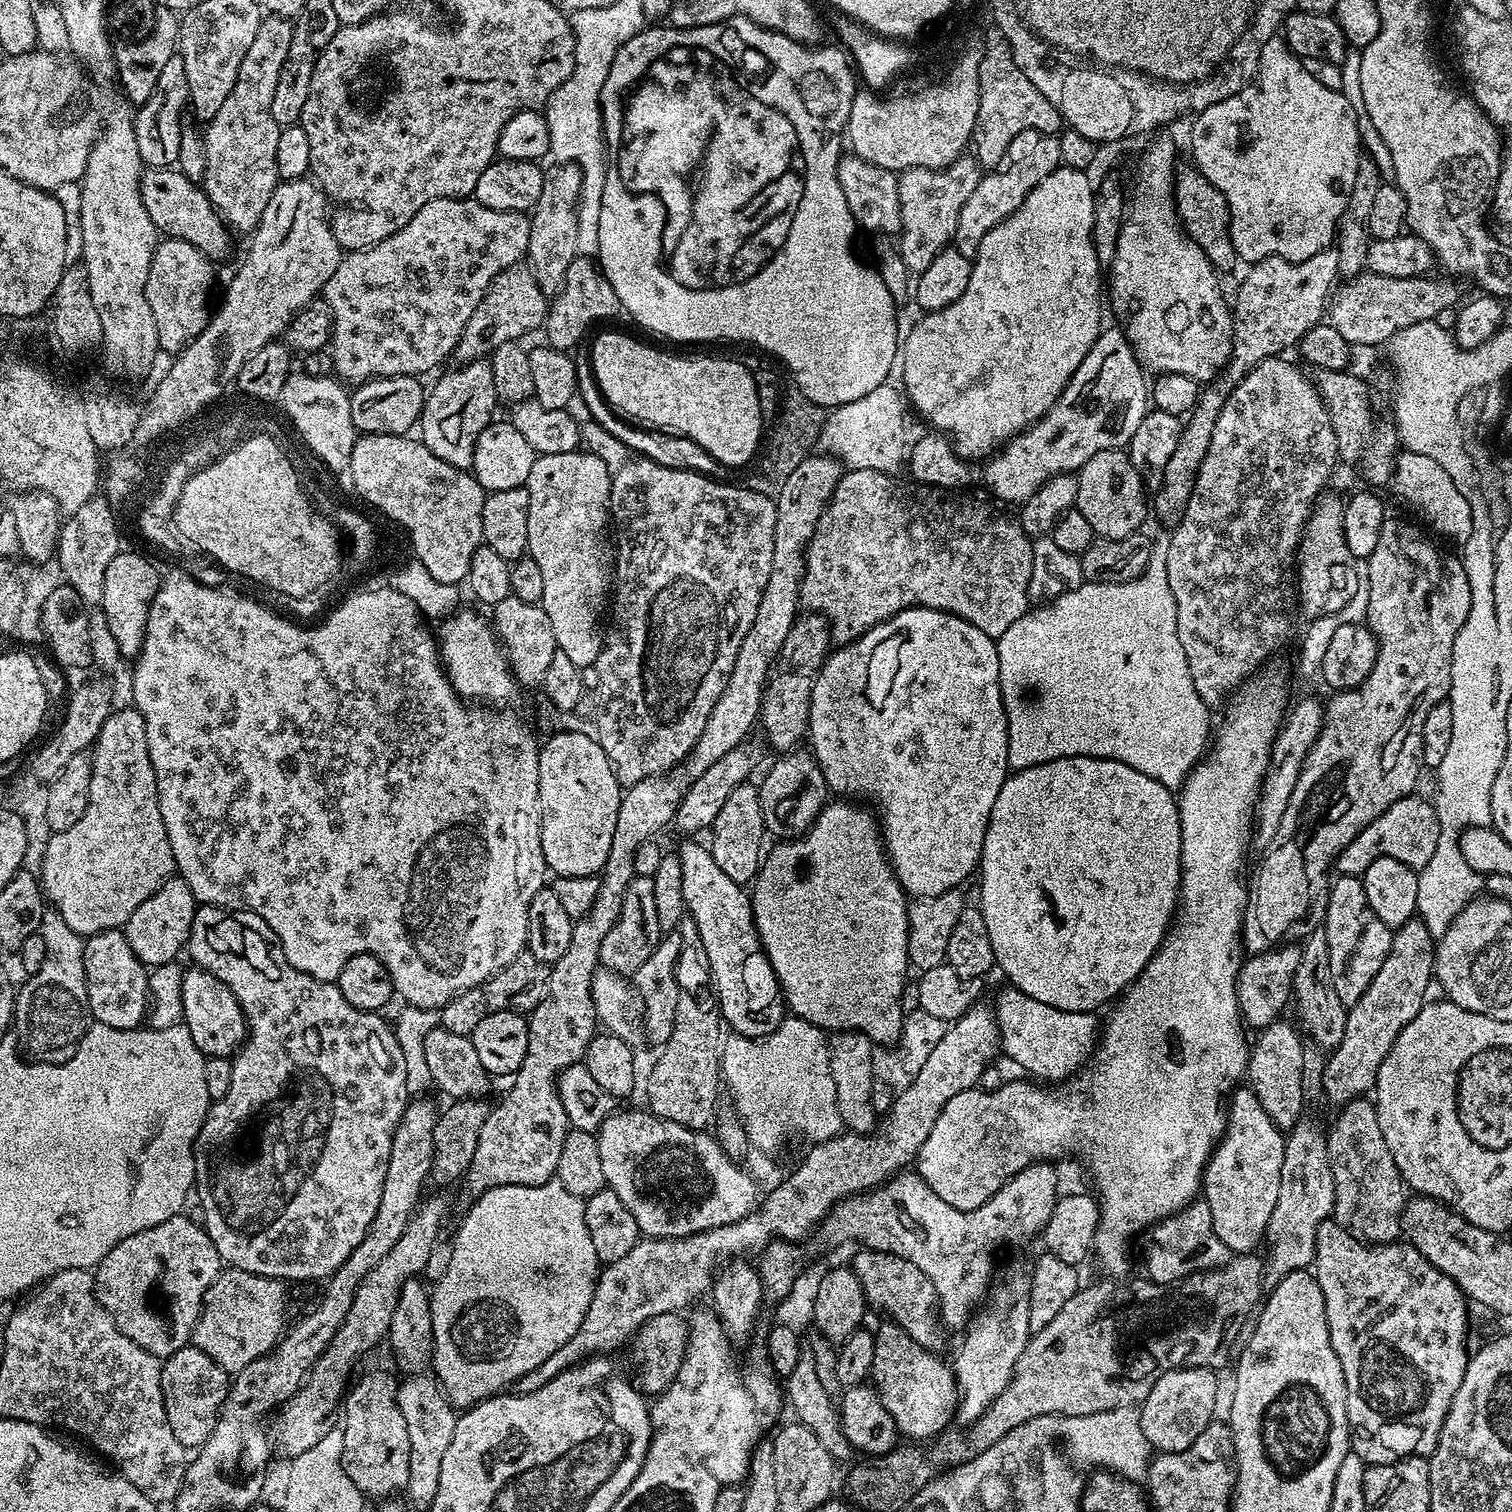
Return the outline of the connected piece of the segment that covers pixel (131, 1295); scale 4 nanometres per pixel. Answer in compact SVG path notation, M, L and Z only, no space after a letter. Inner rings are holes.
M181 1214L166 1222L158 1222L158 1226L150 1226L150 1230L142 1230L138 1234L130 1234L130 1238L122 1238L122 1242L118 1242L118 1246L114 1246L114 1250L110 1250L110 1254L106 1254L106 1258L102 1258L102 1262L94 1269L96 1297L100 1300L101 1306L107 1310L110 1318L118 1326L118 1330L122 1330L122 1334L126 1334L126 1338L130 1338L130 1342L138 1342L138 1346L142 1346L142 1350L146 1350L157 1358L167 1358L189 1343L192 1327L196 1324L197 1317L200 1316L200 1306L204 1303L204 1296L208 1292L209 1286L215 1282L222 1271L222 1261L214 1242L210 1242L207 1232L197 1221L195 1224L186 1217L187 1215Z

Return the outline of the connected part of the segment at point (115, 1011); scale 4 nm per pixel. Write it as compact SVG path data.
M119 928L102 930L84 941L84 969L88 1011L97 1024L114 1026L118 1030L139 1028L145 1023L148 995L149 969L130 950L123 931Z

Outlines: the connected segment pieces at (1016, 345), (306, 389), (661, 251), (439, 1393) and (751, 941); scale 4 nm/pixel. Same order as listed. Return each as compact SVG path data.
M1055 168L1050 174L1046 174L1046 178L1042 178L1042 182L1034 190L1030 190L1030 194L1026 198L1026 202L1022 202L1022 206L1018 210L1014 210L1014 214L1010 214L1010 218L1006 218L998 226L994 226L994 230L990 230L990 234L986 234L986 238L982 238L982 242L978 246L976 255L972 260L972 273L970 274L970 282L966 282L966 290L962 294L962 298L958 298L958 302L954 302L950 306L946 306L937 312L929 312L921 315L921 320L913 326L908 332L908 337L902 340L902 364L904 360L904 384L902 388L907 393L906 400L909 405L925 420L928 424L933 424L935 431L940 434L947 434L954 441L954 451L961 461L968 460L983 461L985 458L991 457L1005 442L1013 440L1019 432L1025 432L1037 420L1041 420L1044 415L1051 410L1054 402L1062 394L1064 387L1070 382L1070 378L1074 374L1074 370L1078 370L1078 366L1082 366L1082 358L1086 358L1086 354L1090 350L1090 346L1094 346L1094 342L1099 338L1102 331L1102 323L1100 324L1100 271L1102 265L1100 259L1096 256L1096 248L1092 244L1092 227L1094 226L1094 218L1096 217L1096 193L1094 191L1093 181L1088 181L1089 173L1079 168Z
M303 370L293 371L280 391L279 407L284 407L290 423L296 427L302 444L324 463L333 474L349 471L351 451L358 437L354 418L350 418L349 389L332 376L311 376Z
M731 16L731 18L730 18L730 19L729 19L729 20L723 20L723 21L722 21L722 22L718 22L718 23L717 23L717 24L707 24L707 25L706 25L706 26L698 26L698 27L697 27L697 28L673 28L673 27L671 27L671 26L663 26L663 27L664 27L664 28L651 28L651 26L648 26L648 27L645 27L645 28L644 28L644 29L643 29L643 30L642 30L642 31L640 31L640 33L639 33L639 34L637 34L637 36L635 36L635 37L634 37L634 38L630 38L630 42L626 42L626 43L625 43L625 44L624 44L624 45L623 45L623 46L621 46L621 47L620 47L620 49L619 49L619 50L618 50L618 54L617 54L617 55L616 55L616 57L615 57L615 58L614 58L614 62L613 62L613 63L612 63L612 65L611 65L611 66L610 66L610 74L609 74L609 75L608 75L608 77L607 77L607 78L606 78L606 86L602 86L602 94L601 94L601 95L600 95L600 122L601 122L601 125L602 125L602 127L603 127L603 130L604 130L604 142L605 142L605 145L606 145L606 163L607 163L607 166L608 166L608 169L607 169L607 170L606 170L606 186L605 186L605 187L604 187L604 189L603 189L603 190L602 190L602 214L601 214L601 215L600 215L600 216L599 216L599 217L598 217L598 246L599 246L599 247L600 247L600 250L599 250L599 253L598 253L598 263L599 263L599 265L600 265L600 267L601 267L601 268L603 268L603 270L604 270L604 277L605 277L605 278L606 278L606 279L608 279L608 281L609 281L609 282L610 282L610 286L614 286L614 294L618 294L618 298L619 298L619 299L620 299L620 306L621 306L621 309L623 309L623 311L624 311L624 312L625 312L625 313L626 313L626 312L627 312L627 311L628 311L628 312L629 312L629 314L630 314L630 315L632 315L632 316L633 316L633 318L634 318L634 319L636 319L636 320L637 320L637 322L638 322L638 323L640 323L640 324L641 324L641 326L642 326L642 327L644 327L644 328L649 328L649 330L650 330L650 331L652 331L652 332L657 332L657 334L658 334L658 335L660 335L660 336L665 336L665 338L666 338L666 339L668 339L668 340L749 340L749 342L750 342L750 343L752 343L752 344L757 344L757 346L758 346L758 347L760 347L760 348L765 348L765 350L766 350L766 351L768 351L768 352L773 352L773 354L774 354L774 355L776 355L776 356L777 356L777 358L778 358L778 359L780 359L780 360L781 360L781 362L782 362L782 363L784 363L784 364L785 364L785 366L786 366L786 367L788 367L788 368L789 368L789 370L790 370L790 371L792 371L792 376L793 376L793 378L794 378L794 379L796 379L796 384L795 384L795 387L796 387L796 388L797 388L797 389L798 389L798 391L800 391L800 392L801 392L801 393L802 393L802 394L806 394L806 398L810 398L810 399L811 399L811 400L813 400L813 401L814 401L814 403L816 403L816 404L819 404L819 405L820 405L820 407L821 407L821 408L823 408L823 409L825 409L825 410L831 410L831 409L834 409L834 408L838 408L838 407L840 407L840 406L842 406L842 405L843 405L843 404L844 404L844 403L848 403L848 402L855 402L855 401L857 401L857 400L858 400L858 398L863 398L863 397L865 397L865 395L866 395L866 394L868 394L868 393L869 393L869 392L870 392L870 390L875 390L875 389L877 389L877 387L878 387L878 386L882 386L882 385L883 385L883 384L887 384L887 383L889 383L889 380L890 380L890 377L891 377L891 376L888 376L888 375L890 375L890 374L891 374L891 372L892 372L892 363L894 363L894 362L895 362L895 360L896 360L896 363L897 363L897 360L898 360L898 336L897 336L897 340L896 340L896 312L898 312L898 305L897 305L897 304L896 304L896 303L894 303L894 301L893 301L893 300L892 300L892 299L891 299L891 298L890 298L890 292L889 292L889 291L888 291L888 290L886 290L886 286L885 286L885 285L883 285L883 283L882 283L882 278L878 278L878 274L877 274L877 273L876 273L876 270L875 270L875 267L872 267L872 266L869 266L869 265L868 265L868 264L867 264L867 263L865 263L865 264L866 264L866 265L864 265L864 264L863 264L863 262L862 262L862 261L860 261L860 260L859 260L859 258L858 258L858 257L856 257L856 256L855 256L855 254L854 254L854 253L852 253L852 243L854 243L854 242L855 242L855 240L856 240L856 232L857 232L857 233L858 233L858 225L857 225L857 222L856 222L856 220L855 220L855 219L854 219L854 217L853 217L853 216L852 216L852 215L851 215L851 214L850 214L850 206L846 206L846 194L842 194L842 186L838 186L838 162L839 162L839 161L840 161L840 157L841 157L841 155L842 155L842 149L840 149L840 144L841 144L841 148L842 148L842 133L843 133L843 132L844 132L844 131L845 131L845 129L847 129L847 126L848 126L848 119L849 119L849 118L850 118L850 102L851 102L851 101L852 101L852 98L853 98L853 96L855 96L855 95L856 95L856 93L857 93L857 91L858 91L858 76L857 76L857 73L856 73L856 72L855 72L855 71L854 71L854 68L853 68L853 65L852 65L852 64L851 64L851 63L850 63L850 60L849 60L849 57L848 57L848 56L847 56L847 55L845 55L845 53L844 53L844 52L843 52L843 51L841 51L841 49L840 49L840 48L839 48L839 47L836 47L836 48L837 48L837 49L836 49L836 48L816 48L816 47L820 47L820 46L813 46L813 45L812 45L812 44L802 44L802 43L800 43L800 41L799 41L799 40L791 40L791 39L790 39L790 38L789 38L789 37L788 37L788 36L787 36L787 35L786 35L786 34L782 34L782 33L781 33L781 32L771 32L771 30L770 30L770 29L769 29L769 28L763 28L763 26L762 26L762 25L761 25L761 24L755 24L755 23L754 23L754 21L752 21L752 20L748 20L748 19L746 19L746 18L745 18L745 16Z
M413 1278L405 1282L396 1299L394 1314L390 1318L390 1326L386 1337L392 1343L392 1352L396 1360L408 1372L416 1372L408 1376L397 1387L396 1397L402 1410L402 1419L406 1422L406 1431L410 1433L410 1476L406 1489L406 1500L414 1509L427 1510L434 1502L434 1494L438 1494L438 1470L442 1470L442 1457L450 1447L450 1438L454 1438L457 1409L444 1394L435 1375L427 1371L432 1363L432 1323L428 1306L429 1289L424 1289L423 1279Z
M688 838L678 849L682 862L682 898L684 907L694 918L698 926L698 938L702 938L702 946L706 949L706 958L710 958L710 974L712 986L716 990L716 1000L720 1004L720 1015L723 1023L732 1027L731 1031L738 1036L768 1036L781 1024L786 1015L786 997L780 989L778 978L760 945L760 935L754 922L752 902L749 893L741 884L734 882L714 862L711 851L699 844L699 839Z

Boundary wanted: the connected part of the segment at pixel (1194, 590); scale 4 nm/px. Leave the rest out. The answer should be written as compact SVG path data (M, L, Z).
M1272 356L1269 360L1264 360L1258 366L1254 366L1246 374L1246 378L1242 378L1242 382L1238 382L1236 389L1226 398L1226 406L1222 406L1222 414L1218 414L1218 422L1214 422L1214 430L1210 434L1210 450L1200 463L1194 490L1190 494L1190 502L1186 502L1186 510L1180 521L1171 529L1172 537L1164 548L1166 578L1170 578L1170 594L1174 594L1174 606L1178 614L1178 642L1182 642L1182 650L1186 653L1190 676L1194 678L1194 688L1198 690L1202 702L1206 702L1212 710L1216 710L1220 703L1223 705L1245 681L1255 677L1259 673L1256 671L1263 666L1264 659L1271 652L1278 651L1287 642L1288 635L1292 632L1292 607L1295 609L1298 604L1294 565L1298 560L1300 540L1308 526L1309 514L1327 489L1324 487L1332 476L1332 467L1338 464L1340 454L1338 442L1334 438L1334 426L1330 422L1330 414L1326 410L1324 400L1320 397L1320 391L1310 379L1309 373L1307 376L1303 372L1305 369L1299 363L1291 364L1290 361L1284 359L1288 358Z

